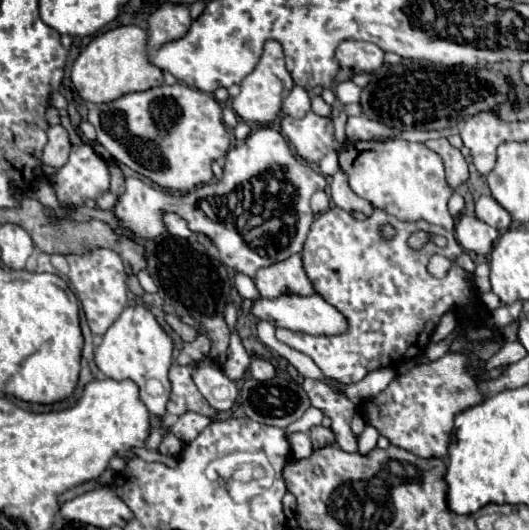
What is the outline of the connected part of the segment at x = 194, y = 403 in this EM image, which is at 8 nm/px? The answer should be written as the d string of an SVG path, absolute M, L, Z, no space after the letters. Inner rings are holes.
M173 364L169 368L171 396L169 396L167 410L169 410L169 414L175 414L175 416L181 416L185 412L199 412L213 422L217 418L217 412L209 406L209 402L205 402L205 398L193 384L195 368L197 368L197 364L187 364L187 366Z

